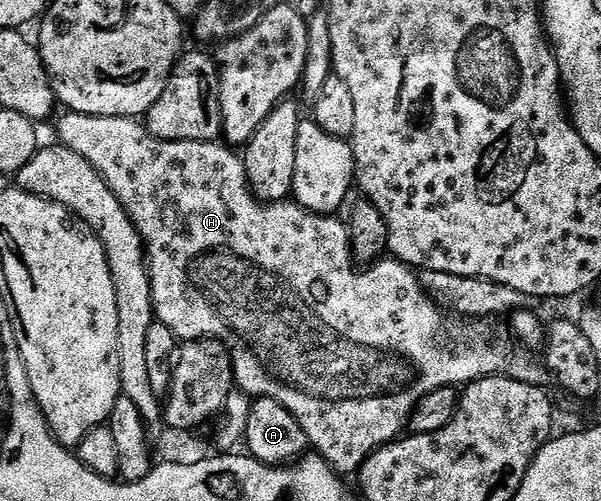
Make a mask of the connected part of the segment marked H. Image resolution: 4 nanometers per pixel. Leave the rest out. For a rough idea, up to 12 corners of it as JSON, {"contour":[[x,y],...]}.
{"contour":[[67,111],[156,320],[340,476],[421,397],[546,366],[222,142]]}

